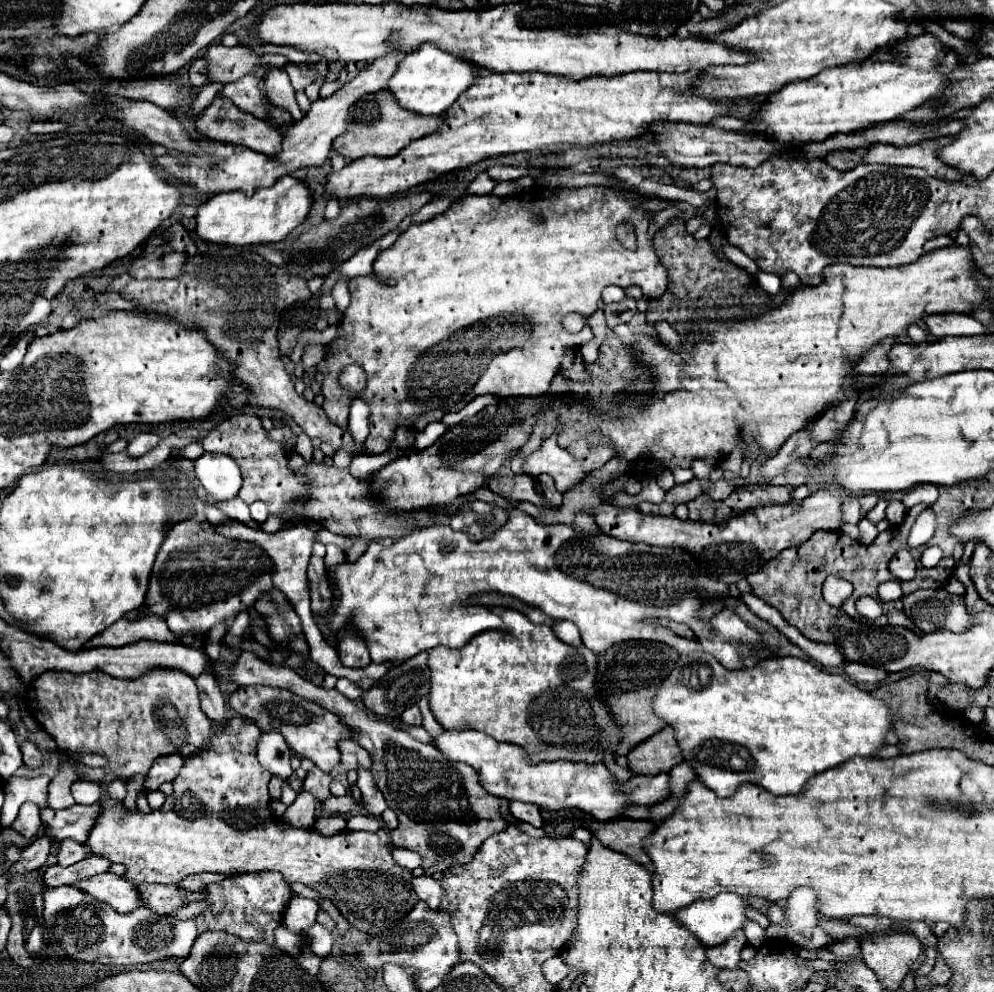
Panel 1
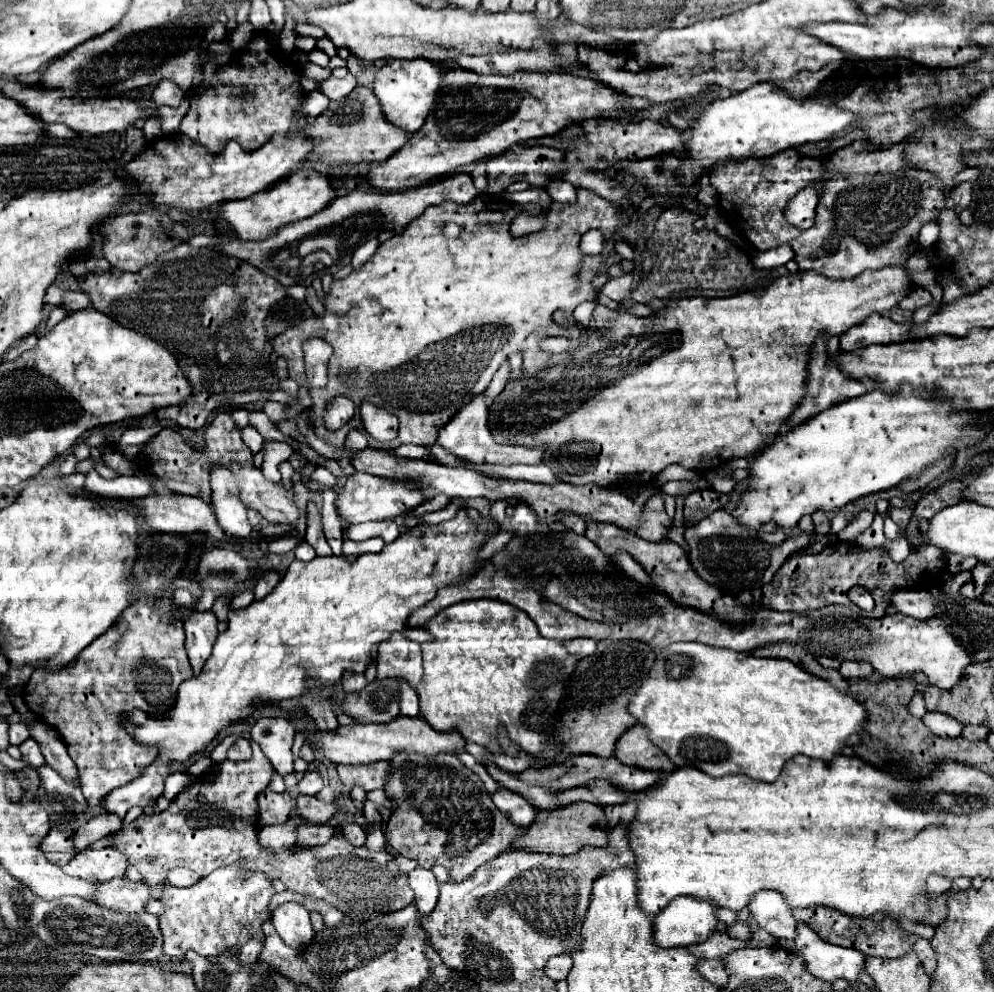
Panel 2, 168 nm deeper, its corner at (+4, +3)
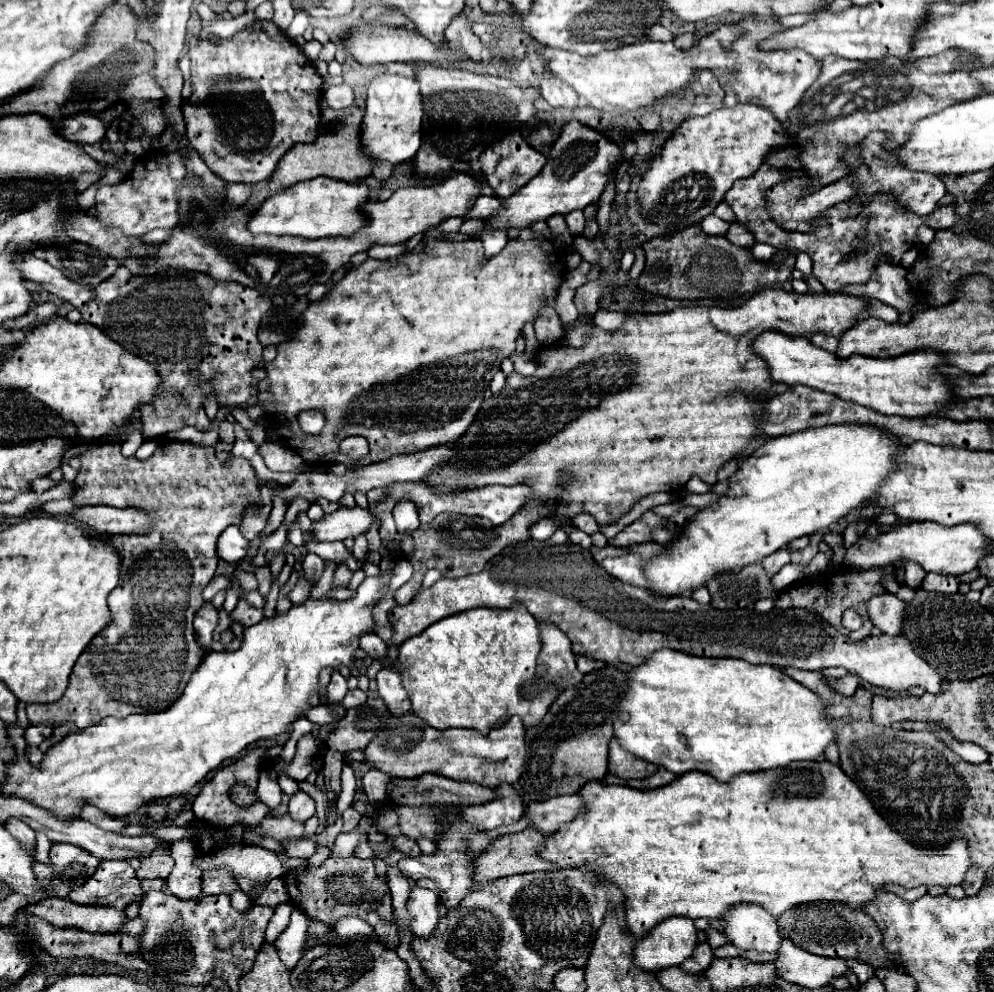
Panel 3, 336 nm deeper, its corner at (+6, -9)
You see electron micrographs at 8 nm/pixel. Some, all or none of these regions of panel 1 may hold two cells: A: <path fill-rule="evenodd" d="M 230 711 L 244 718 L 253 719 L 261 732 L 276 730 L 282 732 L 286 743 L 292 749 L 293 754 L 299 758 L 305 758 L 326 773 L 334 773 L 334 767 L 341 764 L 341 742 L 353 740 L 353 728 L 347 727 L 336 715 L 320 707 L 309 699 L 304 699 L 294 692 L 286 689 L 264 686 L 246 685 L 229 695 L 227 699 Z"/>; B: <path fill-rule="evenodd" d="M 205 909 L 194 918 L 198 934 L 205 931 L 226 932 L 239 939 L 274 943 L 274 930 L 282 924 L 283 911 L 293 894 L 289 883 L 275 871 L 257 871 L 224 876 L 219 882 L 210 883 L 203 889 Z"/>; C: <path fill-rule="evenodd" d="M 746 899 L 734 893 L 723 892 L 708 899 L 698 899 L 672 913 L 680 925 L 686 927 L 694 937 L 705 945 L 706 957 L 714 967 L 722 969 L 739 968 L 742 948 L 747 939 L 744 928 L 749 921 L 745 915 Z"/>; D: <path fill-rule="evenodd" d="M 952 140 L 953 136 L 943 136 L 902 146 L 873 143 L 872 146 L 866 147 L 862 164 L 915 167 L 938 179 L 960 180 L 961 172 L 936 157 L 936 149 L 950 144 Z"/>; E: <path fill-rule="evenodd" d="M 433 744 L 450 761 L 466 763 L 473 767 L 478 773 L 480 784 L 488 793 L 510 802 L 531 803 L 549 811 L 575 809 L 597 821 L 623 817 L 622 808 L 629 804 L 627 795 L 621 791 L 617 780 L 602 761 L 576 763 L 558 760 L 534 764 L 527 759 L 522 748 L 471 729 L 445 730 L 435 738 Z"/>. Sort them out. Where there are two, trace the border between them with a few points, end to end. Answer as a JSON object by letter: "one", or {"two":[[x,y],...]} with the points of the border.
{"A":"one","B":"one","C":{"two":[[742,930],[736,930],[722,942],[705,947]]},"D":"one","E":"one"}

